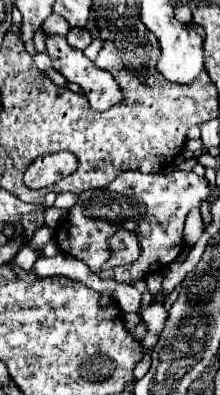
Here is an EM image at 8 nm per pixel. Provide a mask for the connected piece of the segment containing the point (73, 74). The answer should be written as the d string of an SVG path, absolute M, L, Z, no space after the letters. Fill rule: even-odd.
M46 37L46 53L52 59L54 69L58 69L68 81L82 87L92 109L104 111L116 101L122 101L122 93L114 77L108 71L98 69L80 49L72 49L66 37Z

